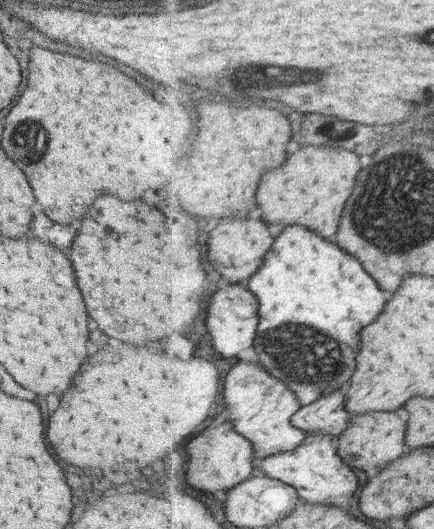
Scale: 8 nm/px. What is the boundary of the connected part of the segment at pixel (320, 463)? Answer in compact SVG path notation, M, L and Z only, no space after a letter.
M310 431L308 435L307 441L299 449L262 459L265 473L274 479L293 485L300 491L302 499L310 503L330 505L343 497L354 497L360 487L360 479L350 468L348 461L340 456L338 437L317 431Z

